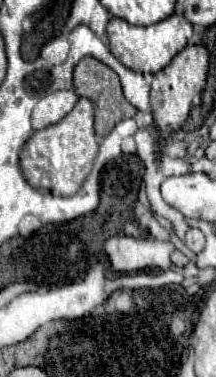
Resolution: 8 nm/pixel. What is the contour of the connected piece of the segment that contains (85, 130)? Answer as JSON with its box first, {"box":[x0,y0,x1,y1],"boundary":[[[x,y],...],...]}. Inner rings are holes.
{"box":[19,98,97,196],"boundary":[[[79,98],[75,108],[57,124],[35,130],[21,148],[19,166],[23,178],[39,192],[51,192],[55,196],[73,196],[87,174],[93,168],[97,156],[97,140],[93,130],[93,104],[87,98]]]}

